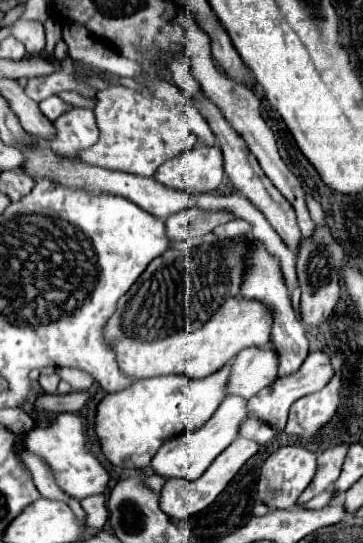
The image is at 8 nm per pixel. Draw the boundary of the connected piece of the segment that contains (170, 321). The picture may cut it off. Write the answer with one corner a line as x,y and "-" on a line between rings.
237,239
201,245
187,259
179,259
179,249
171,247
149,263
137,283
117,301
117,311
103,331
123,375
145,379
179,373
201,379
227,365
237,351
269,343
273,323
269,309
259,301
239,297
245,247
245,241

